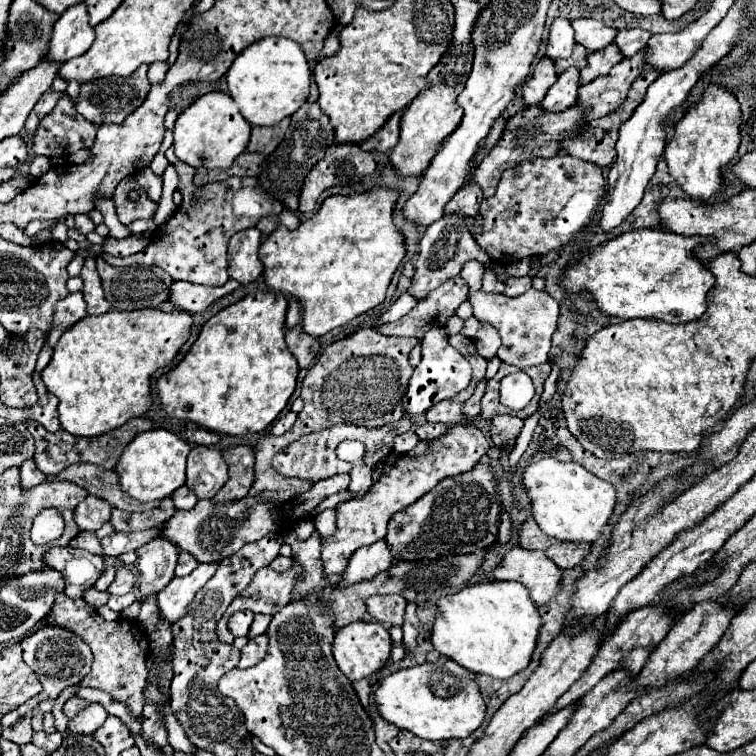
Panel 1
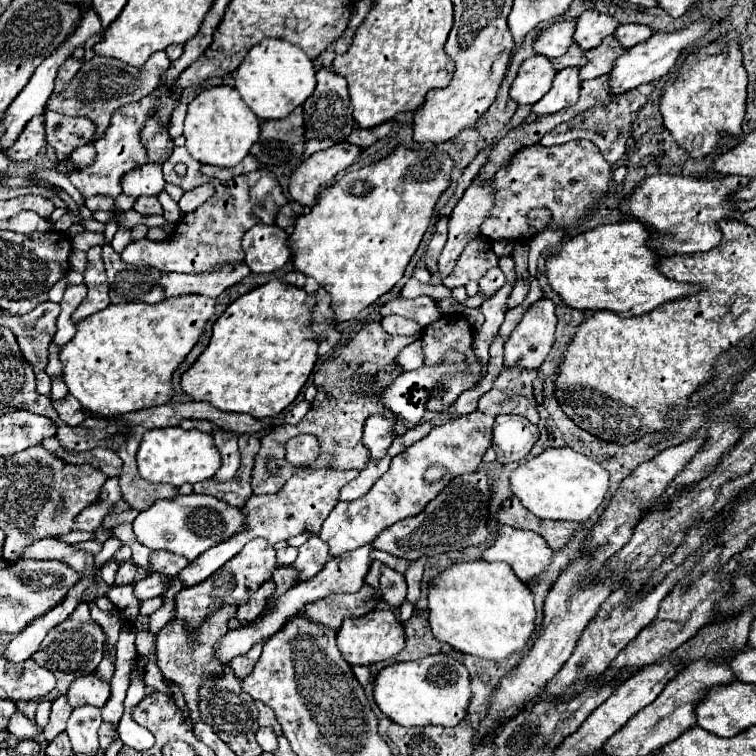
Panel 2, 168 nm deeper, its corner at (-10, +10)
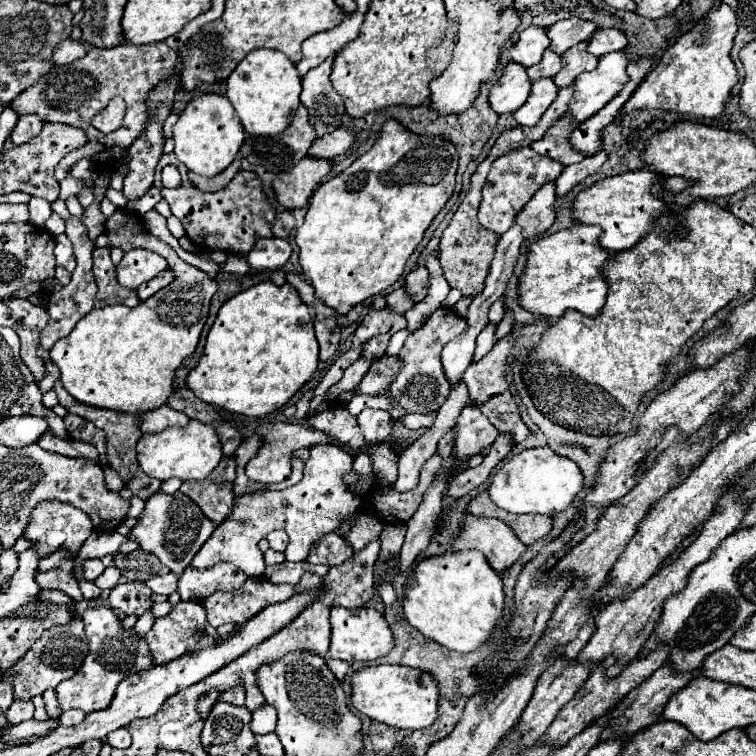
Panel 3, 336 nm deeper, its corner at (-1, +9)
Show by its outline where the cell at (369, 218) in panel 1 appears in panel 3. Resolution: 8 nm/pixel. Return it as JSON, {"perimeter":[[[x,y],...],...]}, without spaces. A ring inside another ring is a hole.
{"perimeter":[[[388,121],[374,147],[358,157],[348,169],[334,179],[322,183],[308,205],[306,219],[296,231],[296,245],[300,247],[298,263],[302,273],[316,289],[316,297],[332,307],[336,313],[346,315],[354,305],[394,285],[406,259],[420,243],[424,231],[450,199],[456,185],[458,155],[452,143],[440,137],[418,137],[406,131],[398,121]]]}

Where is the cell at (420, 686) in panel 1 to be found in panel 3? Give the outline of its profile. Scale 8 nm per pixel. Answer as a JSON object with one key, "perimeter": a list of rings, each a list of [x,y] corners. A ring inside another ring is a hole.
{"perimeter":[[[368,665],[352,675],[352,705],[374,721],[396,729],[426,729],[438,719],[438,683],[426,671],[406,665]]]}

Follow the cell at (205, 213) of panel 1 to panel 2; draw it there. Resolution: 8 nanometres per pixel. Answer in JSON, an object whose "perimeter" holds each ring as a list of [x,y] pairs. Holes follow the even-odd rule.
{"perimeter":[[[175,148],[175,152],[171,154],[171,160],[167,160],[163,164],[163,178],[169,184],[179,186],[183,192],[211,182],[215,186],[215,194],[203,202],[197,210],[185,214],[179,224],[175,224],[173,230],[173,238],[169,242],[153,242],[153,240],[139,240],[129,244],[123,252],[121,252],[121,260],[129,266],[147,266],[147,268],[155,268],[159,272],[207,272],[207,268],[213,268],[215,264],[231,264],[231,262],[243,262],[243,248],[241,248],[241,240],[243,234],[253,228],[255,224],[275,224],[275,216],[279,212],[279,208],[287,202],[279,184],[273,186],[273,190],[261,198],[261,200],[253,200],[251,196],[251,188],[255,186],[255,182],[261,178],[261,172],[251,172],[251,174],[243,174],[237,178],[231,178],[227,182],[209,178],[201,174],[201,164],[191,158],[191,154],[187,152],[187,148]],[[177,162],[185,162],[187,164],[187,176],[179,178],[173,172],[173,166]]]}

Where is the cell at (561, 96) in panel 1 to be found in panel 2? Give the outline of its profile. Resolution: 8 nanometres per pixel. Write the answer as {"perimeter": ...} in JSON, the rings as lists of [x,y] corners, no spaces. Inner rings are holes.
{"perimeter":[[[565,68],[559,70],[555,74],[553,86],[551,90],[537,102],[531,106],[533,116],[547,116],[547,114],[555,114],[563,108],[569,108],[577,102],[579,98],[579,78],[577,78],[577,68]]]}

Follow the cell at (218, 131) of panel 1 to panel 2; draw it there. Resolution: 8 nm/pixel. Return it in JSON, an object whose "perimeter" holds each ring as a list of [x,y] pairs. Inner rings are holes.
{"perimeter":[[[215,86],[215,88],[203,90],[189,104],[183,136],[187,138],[185,146],[189,154],[197,162],[219,166],[219,168],[233,168],[249,154],[249,148],[255,144],[259,136],[259,120],[247,108],[247,104],[243,102],[243,98],[235,88]]]}

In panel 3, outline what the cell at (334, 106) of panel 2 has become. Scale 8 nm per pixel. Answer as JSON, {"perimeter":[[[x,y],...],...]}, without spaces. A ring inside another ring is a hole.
{"perimeter":[[[326,59],[322,65],[310,69],[302,77],[300,103],[308,109],[310,125],[314,127],[318,139],[324,133],[332,133],[334,129],[342,127],[346,115],[342,95],[336,93],[336,89],[328,79],[330,69],[332,69],[332,59]]]}

